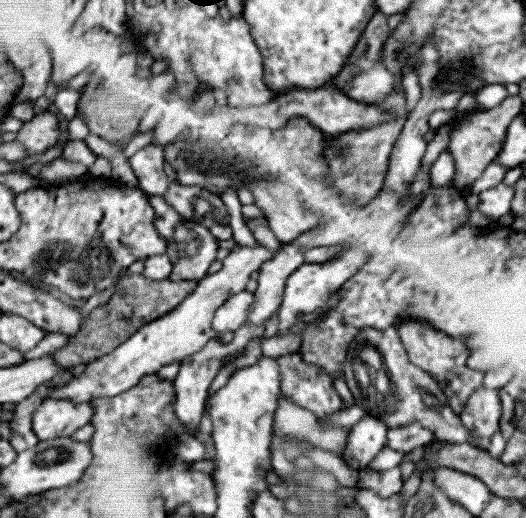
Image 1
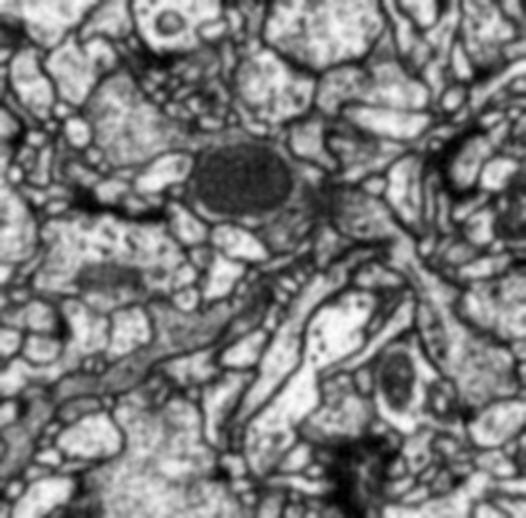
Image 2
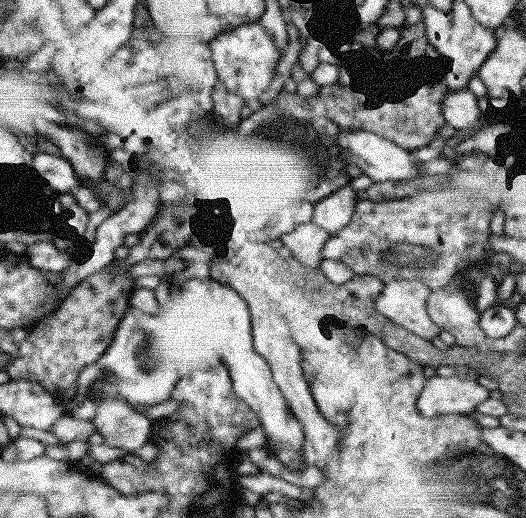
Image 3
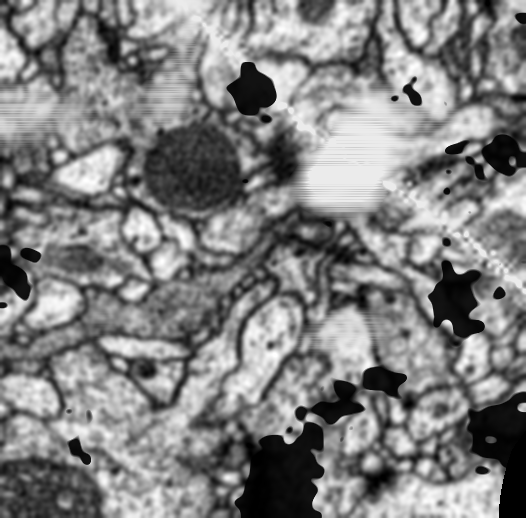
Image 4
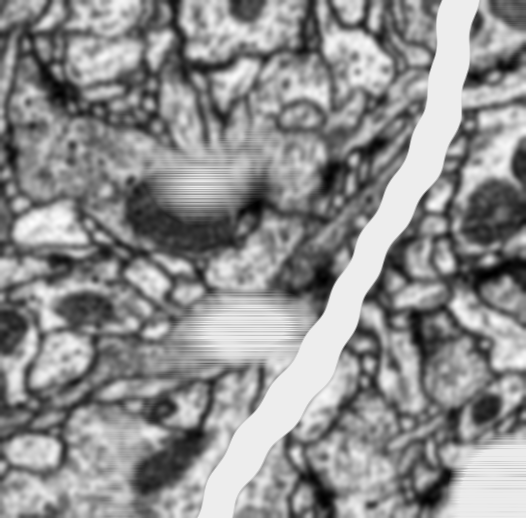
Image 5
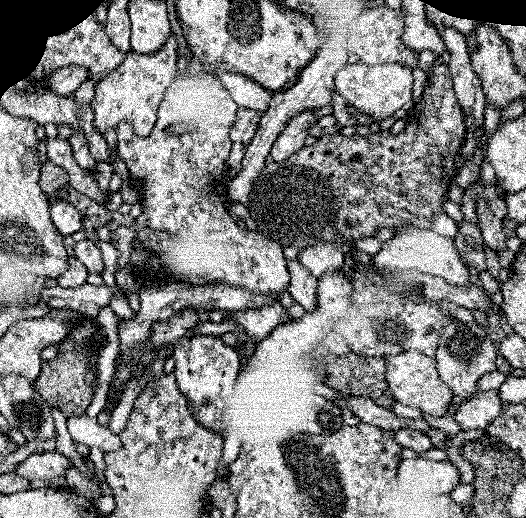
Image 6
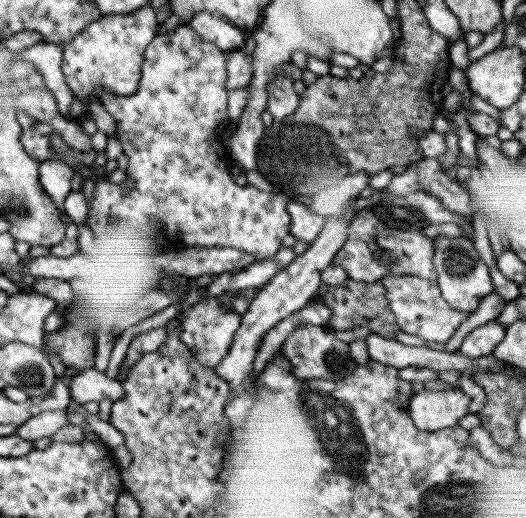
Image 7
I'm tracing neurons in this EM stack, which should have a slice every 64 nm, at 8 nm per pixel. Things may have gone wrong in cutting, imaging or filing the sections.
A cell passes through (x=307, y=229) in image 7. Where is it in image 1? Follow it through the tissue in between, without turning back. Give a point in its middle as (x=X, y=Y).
(x=190, y=246)

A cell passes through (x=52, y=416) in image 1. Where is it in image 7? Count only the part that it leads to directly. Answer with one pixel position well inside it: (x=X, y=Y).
(x=435, y=411)

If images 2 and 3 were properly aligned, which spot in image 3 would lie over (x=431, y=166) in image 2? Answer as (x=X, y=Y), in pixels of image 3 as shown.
(x=118, y=159)

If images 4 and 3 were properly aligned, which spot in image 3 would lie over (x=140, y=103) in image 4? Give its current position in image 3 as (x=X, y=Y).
(x=344, y=94)

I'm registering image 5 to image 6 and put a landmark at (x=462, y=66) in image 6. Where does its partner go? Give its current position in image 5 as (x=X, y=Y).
(x=8, y=52)

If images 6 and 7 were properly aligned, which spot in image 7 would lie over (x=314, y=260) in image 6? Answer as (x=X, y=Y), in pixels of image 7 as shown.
(x=320, y=206)

